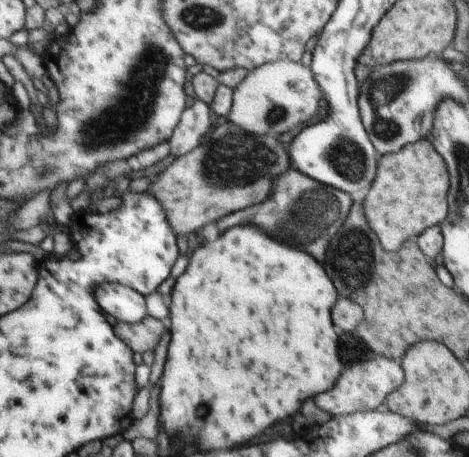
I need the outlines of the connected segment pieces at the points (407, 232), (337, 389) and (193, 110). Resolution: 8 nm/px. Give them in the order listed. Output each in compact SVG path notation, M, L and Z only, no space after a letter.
M430 139L408 143L398 152L379 157L376 178L364 200L364 212L384 250L396 252L404 240L439 225L448 214L449 172L444 162Z
M378 354L371 360L354 364L352 368L344 370L342 376L338 378L336 386L332 390L316 396L314 402L318 404L318 408L322 408L324 412L328 412L332 416L338 416L338 414L344 416L383 408L385 407L387 396L393 390L402 386L404 379L405 374L400 361Z
M194 99L192 106L184 112L175 134L169 138L169 155L181 157L194 150L214 127L213 117L211 108L203 100Z

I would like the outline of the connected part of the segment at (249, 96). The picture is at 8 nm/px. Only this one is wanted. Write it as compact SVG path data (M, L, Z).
M280 58L272 63L264 63L261 67L251 70L246 75L246 78L233 90L232 106L225 119L251 135L271 134L279 136L284 132L298 128L300 123L304 125L305 122L308 122L317 112L322 98L322 93L316 84L310 67L303 66L300 61L292 62Z

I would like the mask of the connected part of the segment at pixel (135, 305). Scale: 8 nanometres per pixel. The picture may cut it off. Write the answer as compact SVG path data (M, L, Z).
M120 283L102 284L96 292L96 300L110 317L125 323L137 323L146 317L146 303L143 294Z

